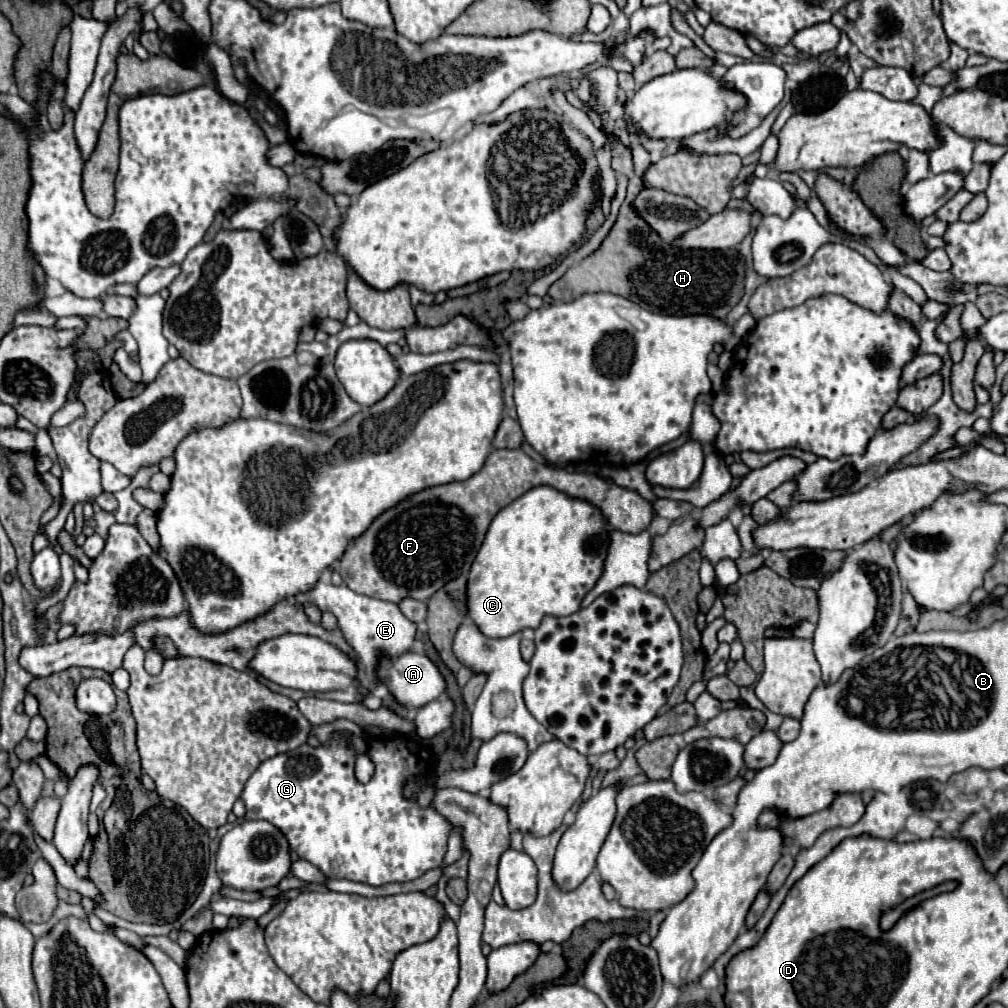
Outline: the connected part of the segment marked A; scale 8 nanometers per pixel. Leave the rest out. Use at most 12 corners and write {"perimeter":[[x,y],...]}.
{"perimeter":[[426,656],[382,658],[380,682],[406,708],[446,692],[446,680]]}

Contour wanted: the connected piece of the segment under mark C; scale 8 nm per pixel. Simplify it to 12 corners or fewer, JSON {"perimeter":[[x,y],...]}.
{"perimeter":[[536,486],[502,508],[468,576],[490,638],[570,616],[612,526]]}

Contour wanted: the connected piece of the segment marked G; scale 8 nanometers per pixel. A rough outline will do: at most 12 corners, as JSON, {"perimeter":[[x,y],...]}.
{"perimeter":[[404,734],[264,760],[242,792],[328,878],[442,864],[450,822],[404,796],[434,756]]}

